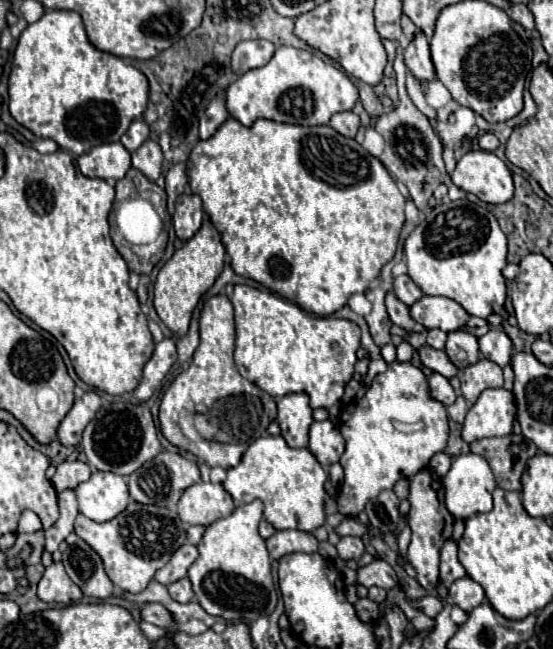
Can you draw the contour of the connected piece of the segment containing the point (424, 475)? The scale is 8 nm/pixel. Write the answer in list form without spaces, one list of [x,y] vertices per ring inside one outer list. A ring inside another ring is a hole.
[[[425,468],[419,474],[415,474],[409,480],[409,528],[411,528],[411,544],[407,550],[407,558],[417,570],[417,582],[425,588],[431,590],[439,582],[439,550],[447,538],[451,538],[453,532],[453,516],[445,508],[445,504],[439,500],[439,494],[433,488],[431,482],[431,472]]]

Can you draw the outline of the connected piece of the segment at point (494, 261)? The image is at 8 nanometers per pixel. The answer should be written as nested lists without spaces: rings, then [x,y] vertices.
[[[469,200],[437,204],[405,240],[405,256],[409,276],[423,294],[451,298],[479,318],[501,312],[505,302],[501,270],[507,266],[507,238],[487,208]]]

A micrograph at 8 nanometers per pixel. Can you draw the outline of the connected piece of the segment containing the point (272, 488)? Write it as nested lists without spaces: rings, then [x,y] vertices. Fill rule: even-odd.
[[[261,436],[257,438],[243,454],[239,466],[227,470],[227,478],[223,480],[223,488],[233,496],[237,504],[247,504],[253,500],[261,500],[265,504],[263,516],[269,524],[273,524],[275,530],[303,530],[311,532],[325,524],[325,512],[323,512],[323,500],[325,500],[325,480],[327,472],[317,462],[317,458],[307,448],[289,448],[281,436]]]

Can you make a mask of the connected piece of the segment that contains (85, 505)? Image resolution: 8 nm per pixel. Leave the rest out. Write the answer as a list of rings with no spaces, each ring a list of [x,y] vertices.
[[[95,472],[75,488],[79,512],[95,522],[107,522],[121,514],[129,502],[129,490],[123,476],[113,472]]]

